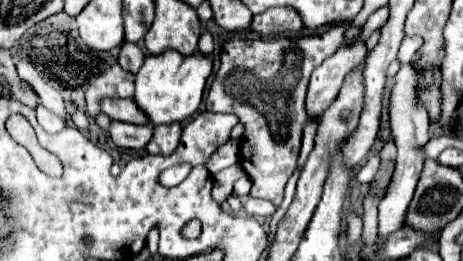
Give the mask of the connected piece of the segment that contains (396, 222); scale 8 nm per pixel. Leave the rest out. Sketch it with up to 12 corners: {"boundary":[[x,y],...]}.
{"boundary":[[408,63],[390,91],[396,171],[378,205],[378,245],[402,229],[430,137]]}

